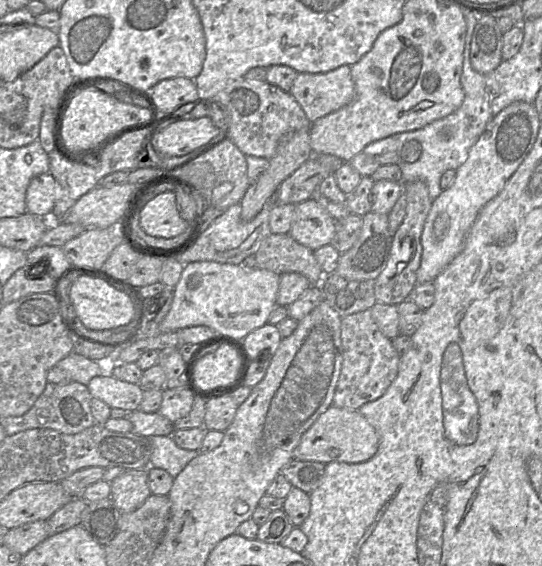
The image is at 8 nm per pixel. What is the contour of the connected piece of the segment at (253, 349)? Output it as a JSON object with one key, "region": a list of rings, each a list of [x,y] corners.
{"region":[[[266,323],[253,330],[243,340],[247,353],[253,361],[272,359],[282,337],[276,325]]]}

